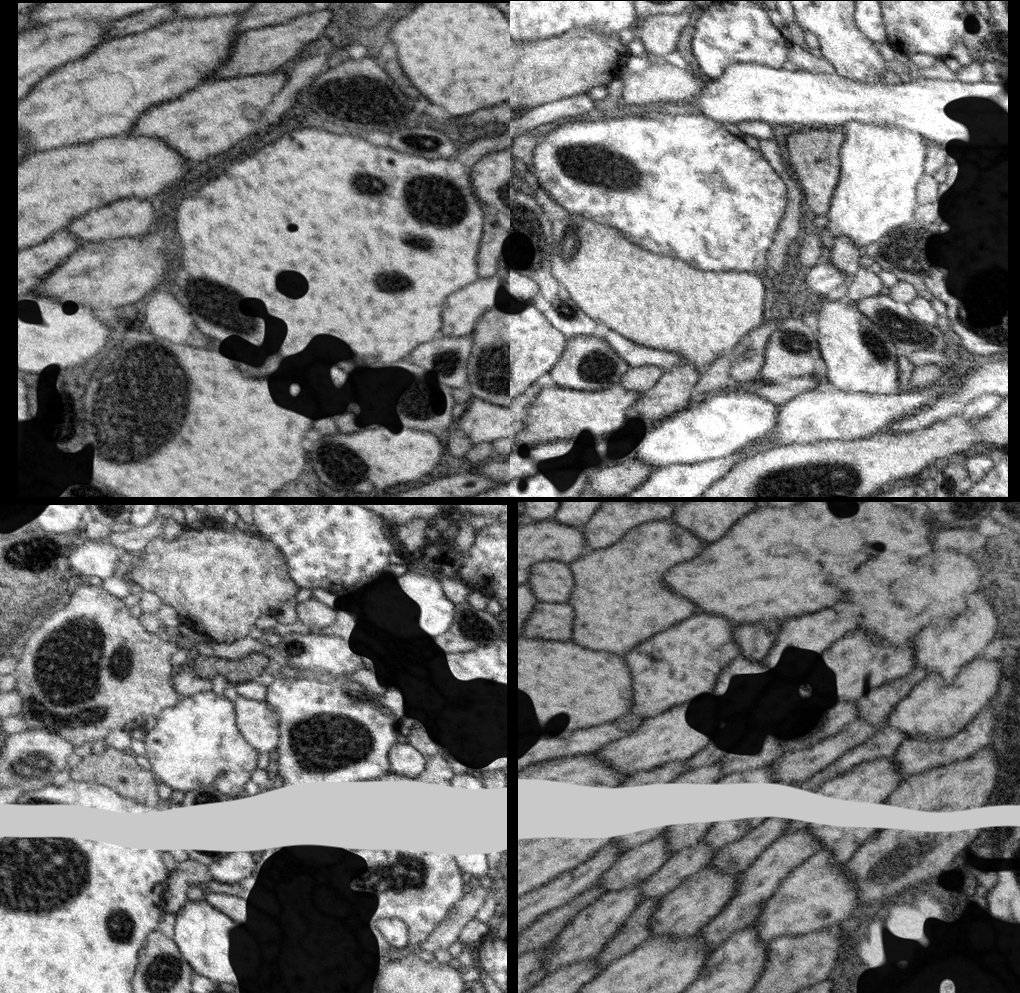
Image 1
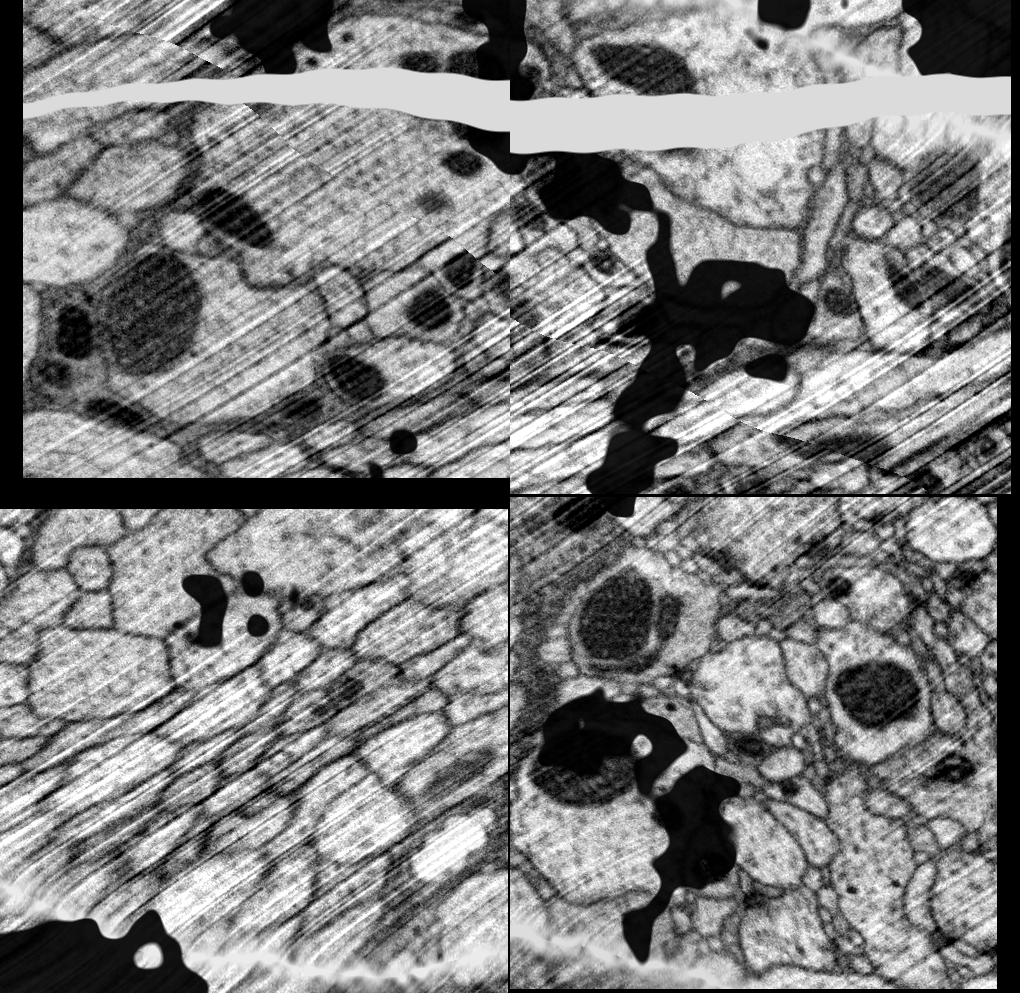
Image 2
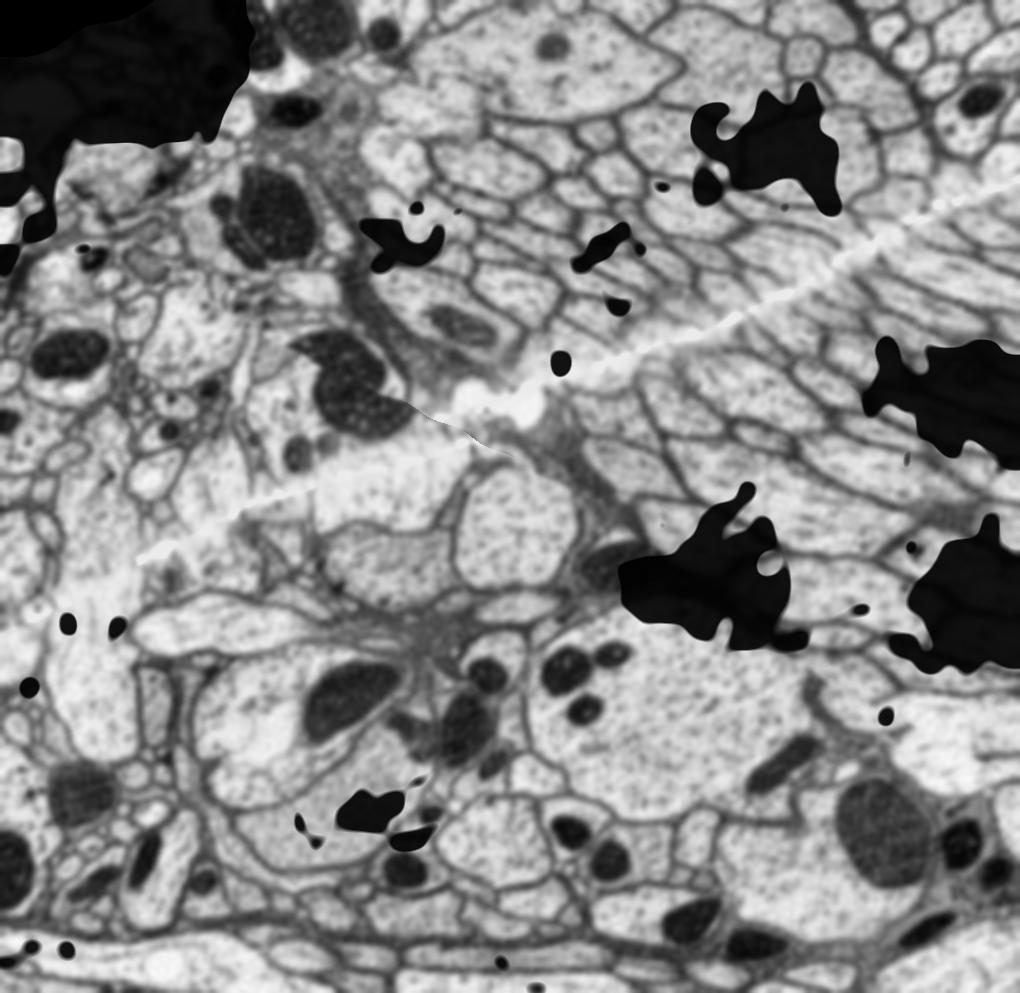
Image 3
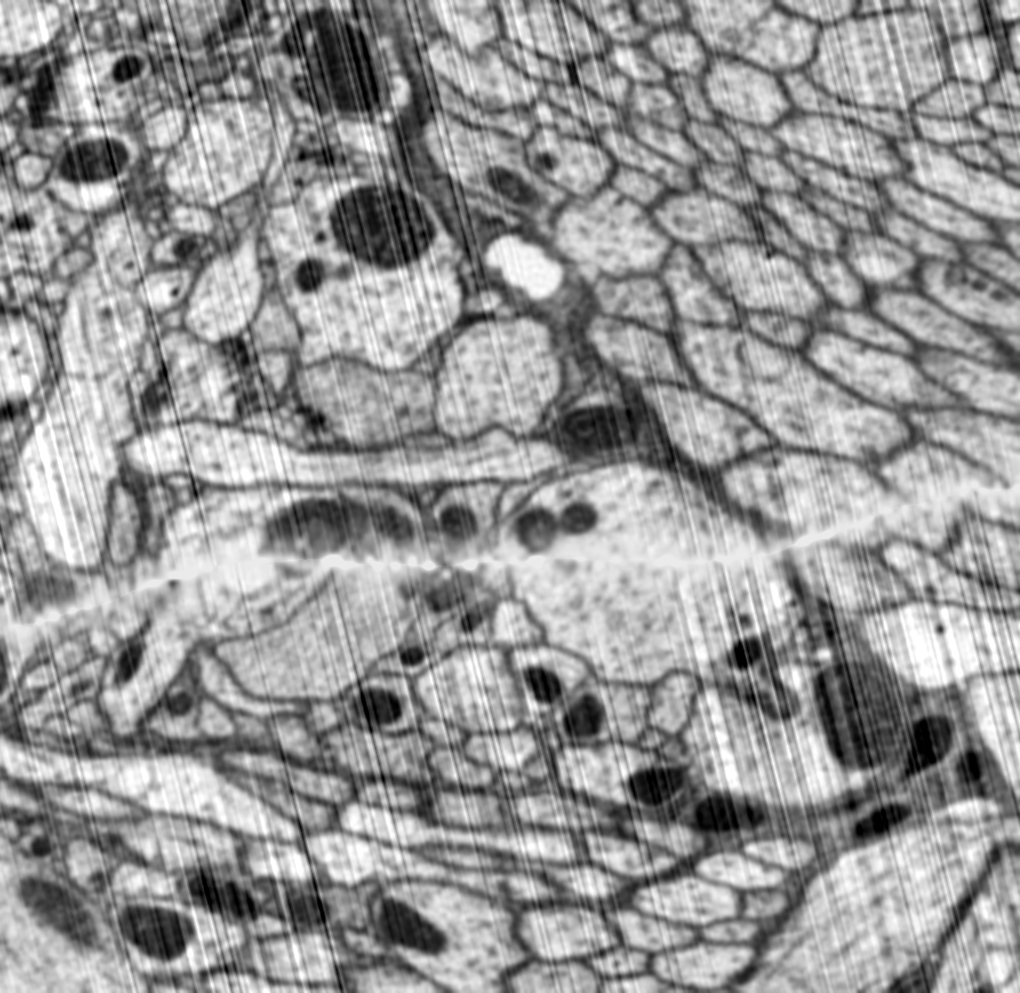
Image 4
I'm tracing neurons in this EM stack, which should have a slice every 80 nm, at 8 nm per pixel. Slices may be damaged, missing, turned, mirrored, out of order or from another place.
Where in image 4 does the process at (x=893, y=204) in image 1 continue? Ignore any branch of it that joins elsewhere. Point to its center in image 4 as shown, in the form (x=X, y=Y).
(x=64, y=470)

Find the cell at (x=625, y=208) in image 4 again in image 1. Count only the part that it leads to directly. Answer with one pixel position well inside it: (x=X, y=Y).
(x=815, y=896)

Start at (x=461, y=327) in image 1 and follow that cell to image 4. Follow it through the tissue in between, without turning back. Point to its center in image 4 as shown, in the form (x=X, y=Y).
(x=512, y=625)

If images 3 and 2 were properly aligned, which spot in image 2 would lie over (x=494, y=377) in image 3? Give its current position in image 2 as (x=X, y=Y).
(x=452, y=806)

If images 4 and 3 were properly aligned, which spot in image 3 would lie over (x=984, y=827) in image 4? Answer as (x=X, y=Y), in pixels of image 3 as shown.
(x=1016, y=932)

